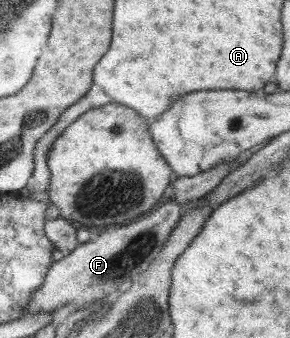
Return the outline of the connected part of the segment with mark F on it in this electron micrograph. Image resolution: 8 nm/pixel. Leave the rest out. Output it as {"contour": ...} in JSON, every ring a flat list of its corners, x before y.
{"contour":[[168,199,158,209,152,209,130,224,109,226,96,240,79,243,69,255,53,261,25,314,51,312,70,303,74,304,77,311,103,296,112,300,117,295,116,289,121,282,133,281,148,269,152,260,162,251,164,242,180,221,181,215,182,206,178,201]]}

